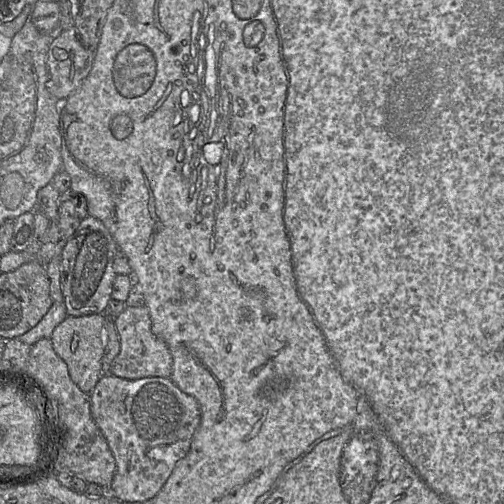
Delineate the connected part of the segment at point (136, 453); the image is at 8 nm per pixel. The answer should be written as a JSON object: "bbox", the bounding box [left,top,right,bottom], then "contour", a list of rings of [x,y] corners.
{"bbox":[89,373,201,503],"contour":[[[104,373],[89,394],[91,414],[105,437],[116,461],[116,472],[107,489],[123,503],[153,500],[159,493],[176,464],[190,450],[193,436],[201,421],[197,400],[181,391],[170,377],[144,377],[130,380]]]}

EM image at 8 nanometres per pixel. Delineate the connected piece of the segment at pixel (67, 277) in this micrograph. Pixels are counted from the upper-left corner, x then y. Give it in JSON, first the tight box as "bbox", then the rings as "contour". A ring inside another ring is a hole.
{"bbox":[61,215,118,316],"contour":[[[90,215],[81,220],[61,253],[61,287],[69,316],[105,313],[117,276],[113,264],[118,250],[116,241],[103,222]]]}

